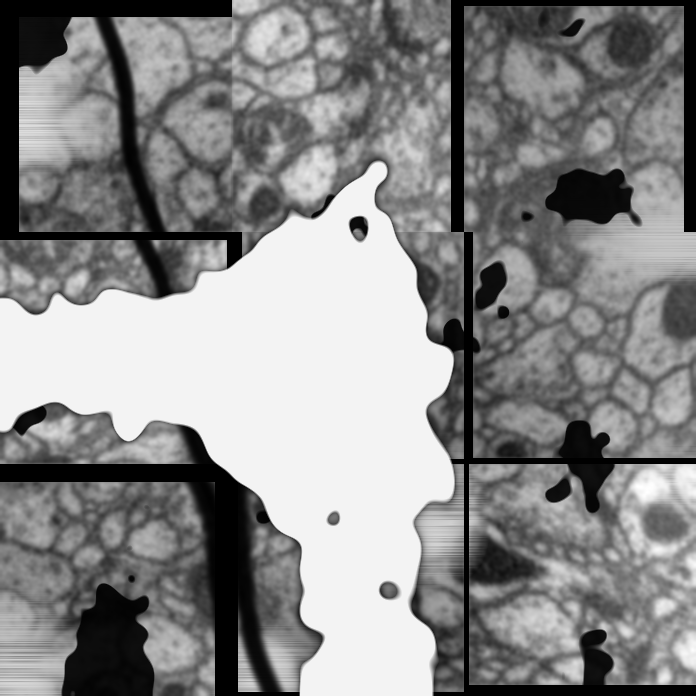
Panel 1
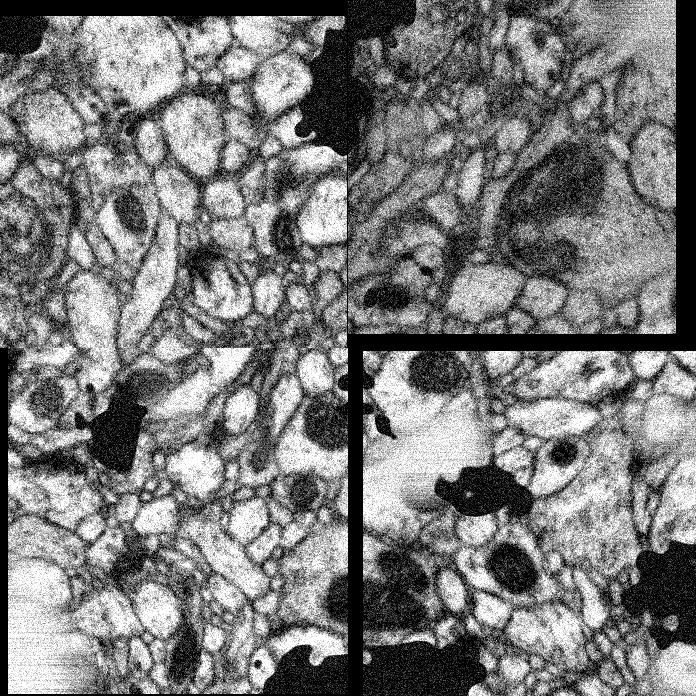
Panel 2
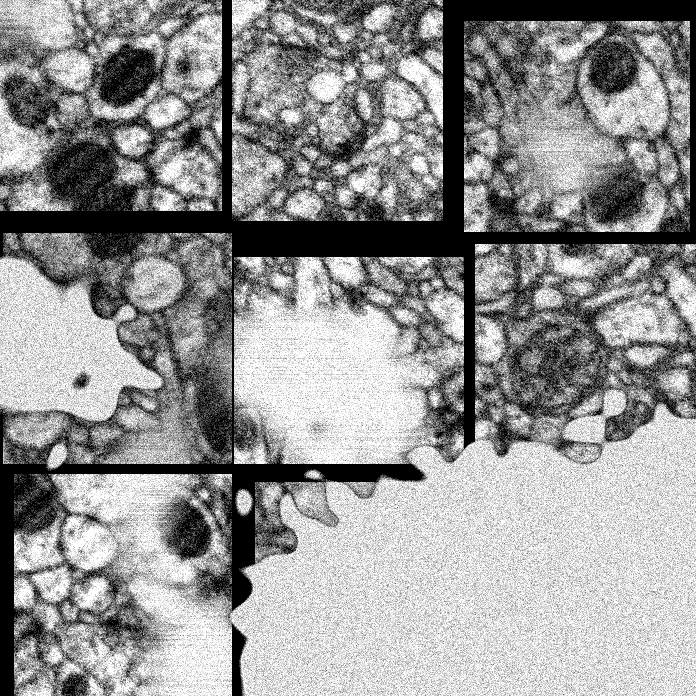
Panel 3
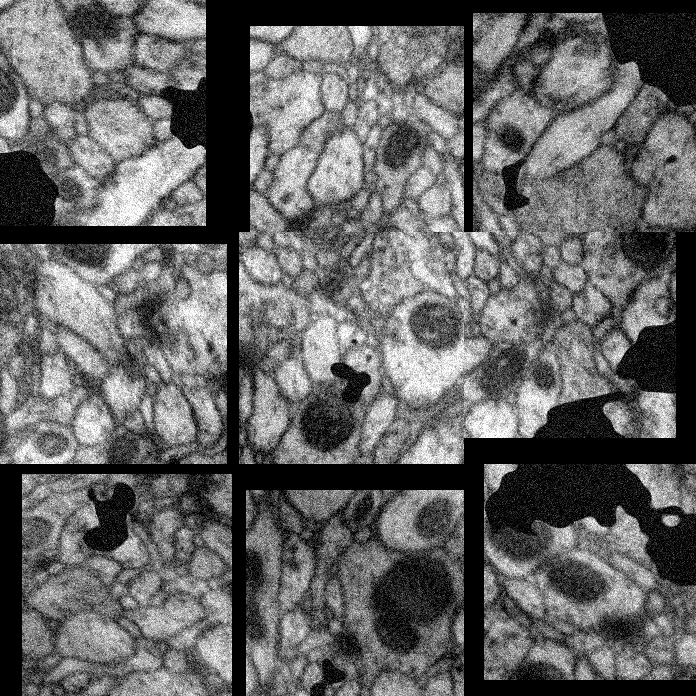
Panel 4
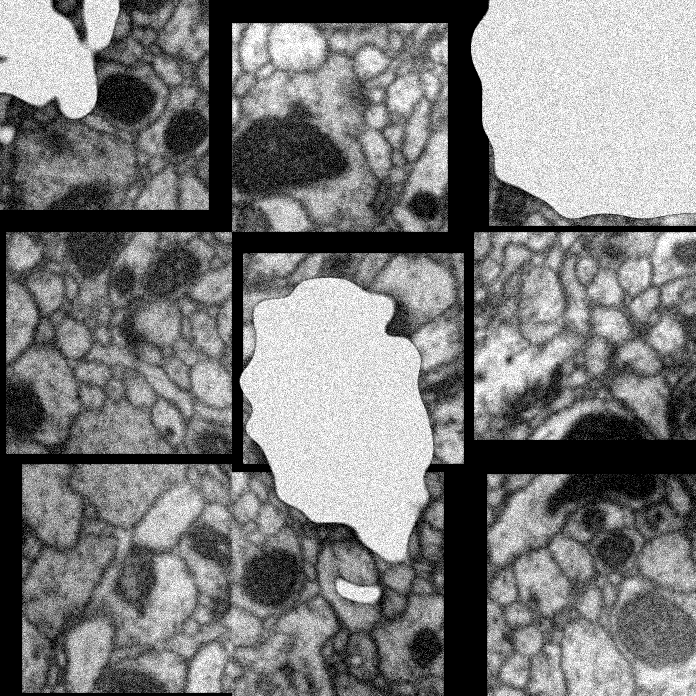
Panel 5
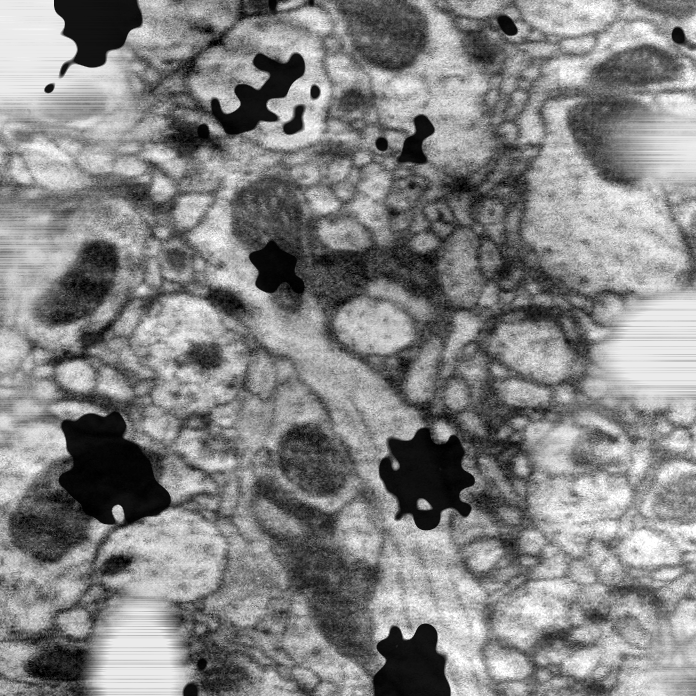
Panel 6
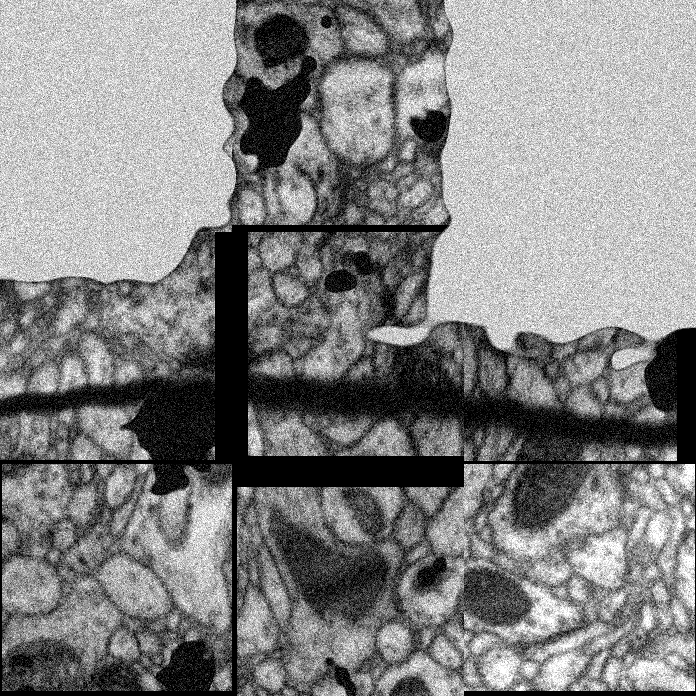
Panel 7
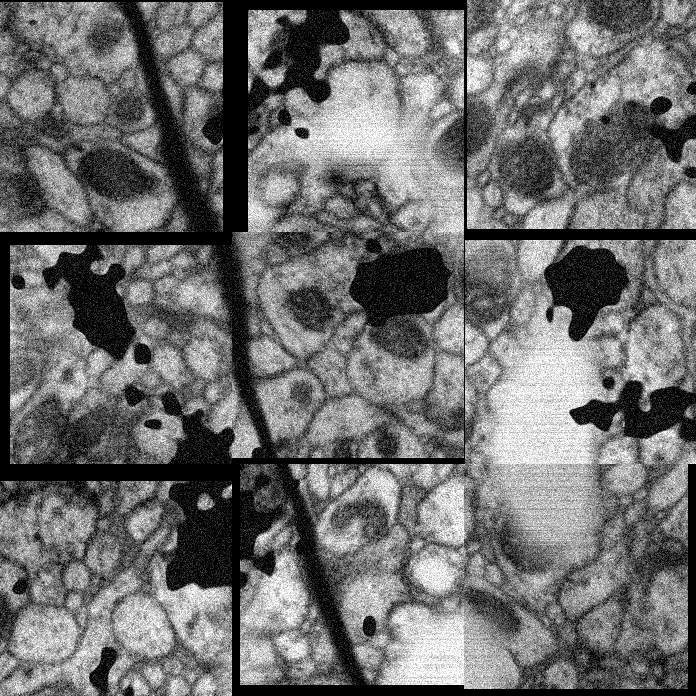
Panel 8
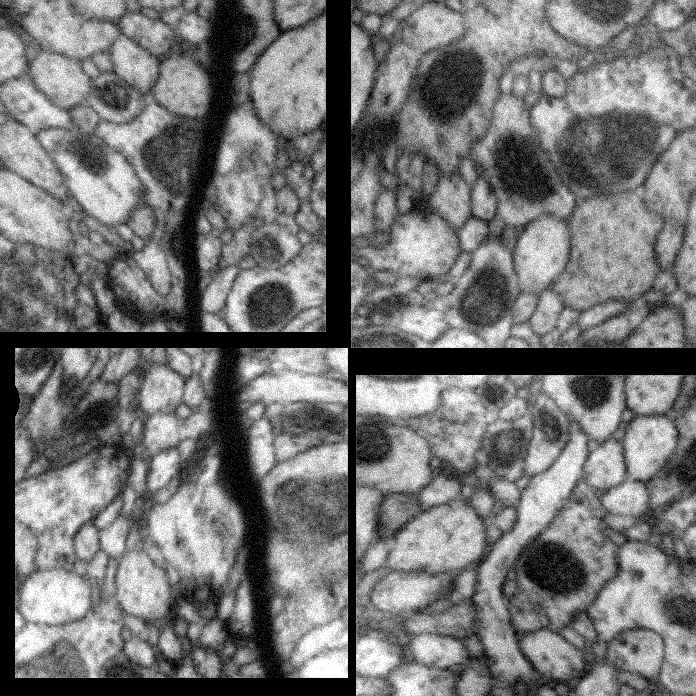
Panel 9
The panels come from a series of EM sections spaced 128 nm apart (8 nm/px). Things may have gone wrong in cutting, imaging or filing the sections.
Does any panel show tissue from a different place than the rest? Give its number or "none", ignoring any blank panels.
6

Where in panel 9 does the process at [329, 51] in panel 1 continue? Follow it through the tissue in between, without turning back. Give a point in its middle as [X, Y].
[299, 5]

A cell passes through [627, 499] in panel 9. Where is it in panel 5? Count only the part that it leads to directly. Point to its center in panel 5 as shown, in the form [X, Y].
[25, 254]

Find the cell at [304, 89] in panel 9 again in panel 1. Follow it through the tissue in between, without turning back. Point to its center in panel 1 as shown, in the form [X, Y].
[309, 180]

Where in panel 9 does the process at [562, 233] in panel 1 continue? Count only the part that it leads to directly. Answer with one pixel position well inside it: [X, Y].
[614, 256]

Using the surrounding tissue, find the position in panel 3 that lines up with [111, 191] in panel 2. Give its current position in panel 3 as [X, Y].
[565, 255]

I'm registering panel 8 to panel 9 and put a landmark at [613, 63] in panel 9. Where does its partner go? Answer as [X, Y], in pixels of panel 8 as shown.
[622, 67]

